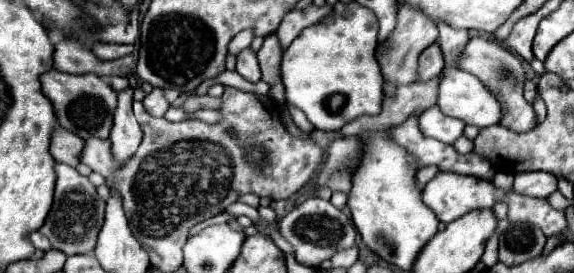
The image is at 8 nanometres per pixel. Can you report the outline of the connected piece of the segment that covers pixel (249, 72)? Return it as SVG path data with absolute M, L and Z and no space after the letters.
M250 47L238 53L236 71L238 71L246 81L250 81L250 83L260 81L262 73L260 73L260 67L258 67L258 61L256 61L256 53L254 53Z

